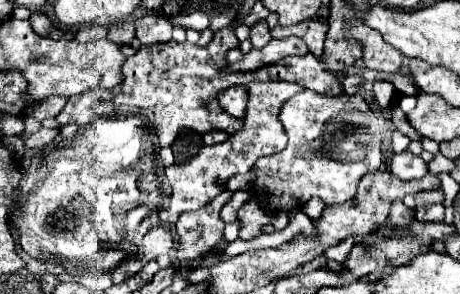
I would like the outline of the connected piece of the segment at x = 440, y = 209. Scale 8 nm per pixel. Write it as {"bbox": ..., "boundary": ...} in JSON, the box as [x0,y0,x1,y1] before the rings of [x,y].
{"bbox":[416,205,444,221],"boundary":[[[428,205],[416,209],[416,219],[420,221],[444,221],[444,205]]]}

